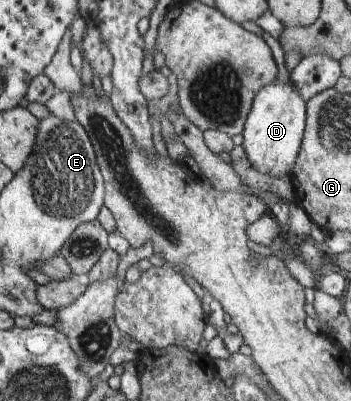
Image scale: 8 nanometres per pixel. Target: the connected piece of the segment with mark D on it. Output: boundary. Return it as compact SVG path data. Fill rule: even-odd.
M277 79L272 84L262 87L254 97L250 114L243 128L247 159L262 174L270 176L290 175L294 168L307 121L307 101L295 89L292 81L280 83Z

